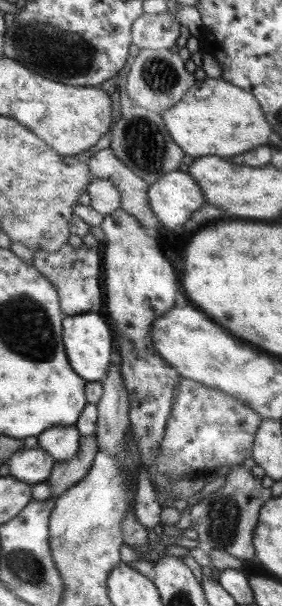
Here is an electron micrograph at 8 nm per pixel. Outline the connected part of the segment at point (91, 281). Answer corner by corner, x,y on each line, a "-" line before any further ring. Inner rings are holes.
67,242
55,253
35,251
31,256
31,265
37,269
53,285
57,293
61,312
64,316
82,315
87,311
97,311
101,303
99,291
99,263
101,261
101,245
87,249
81,245
78,249
69,246

